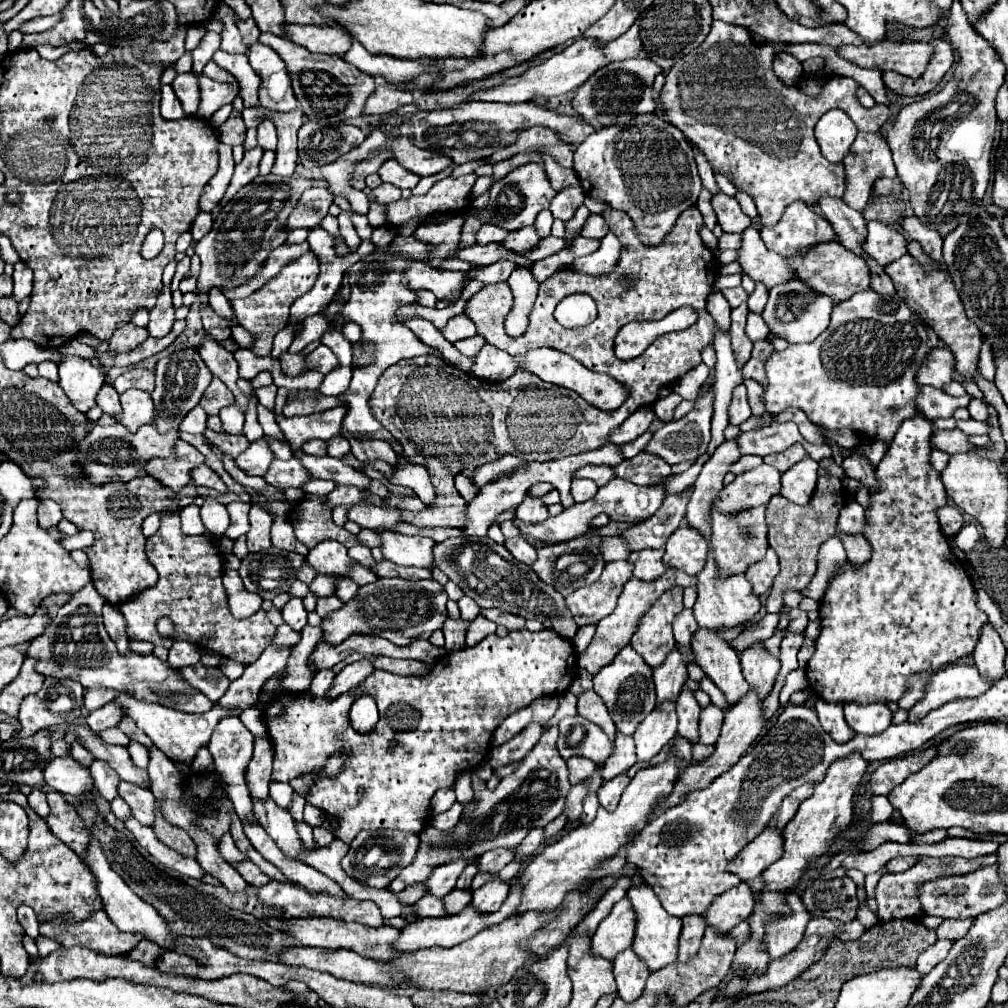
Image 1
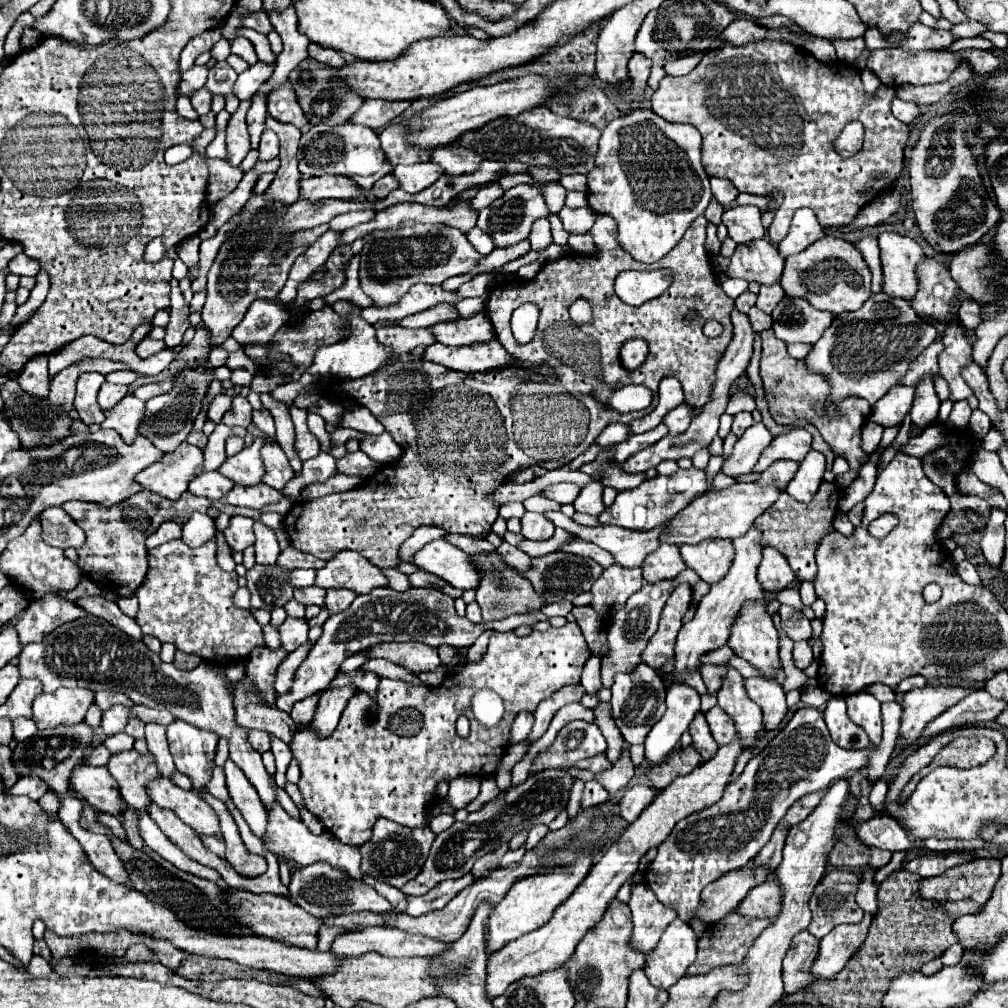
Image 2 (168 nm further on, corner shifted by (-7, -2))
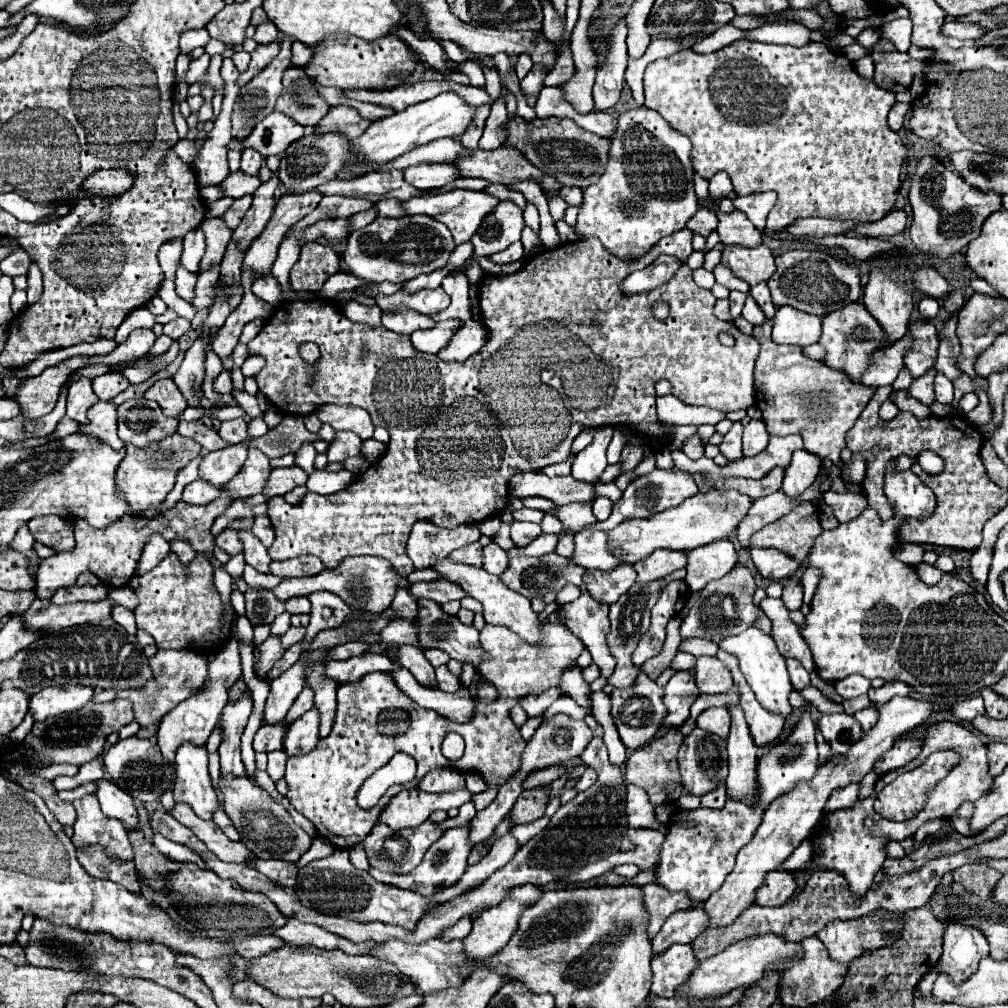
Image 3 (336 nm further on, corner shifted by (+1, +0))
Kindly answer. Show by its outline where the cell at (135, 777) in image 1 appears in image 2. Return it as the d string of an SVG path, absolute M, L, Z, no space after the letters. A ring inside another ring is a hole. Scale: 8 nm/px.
M154 778L146 786L148 796L162 808L170 808L182 822L192 826L196 832L220 836L216 812L194 792L186 792L180 786L174 786L170 780Z

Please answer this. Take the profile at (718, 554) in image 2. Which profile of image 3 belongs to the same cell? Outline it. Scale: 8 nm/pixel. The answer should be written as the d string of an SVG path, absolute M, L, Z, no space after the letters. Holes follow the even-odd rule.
M718 540L708 546L700 546L698 550L688 552L686 584L690 586L692 592L698 592L708 582L728 574L738 564L740 558L730 540Z

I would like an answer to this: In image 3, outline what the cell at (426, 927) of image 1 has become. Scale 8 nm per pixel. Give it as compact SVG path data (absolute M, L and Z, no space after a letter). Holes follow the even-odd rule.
M288 918L286 924L274 932L274 936L282 938L288 944L296 944L296 946L314 944L316 948L322 948L322 950L342 950L346 954L366 954L376 944L376 942L354 944L316 924L304 924L296 918Z

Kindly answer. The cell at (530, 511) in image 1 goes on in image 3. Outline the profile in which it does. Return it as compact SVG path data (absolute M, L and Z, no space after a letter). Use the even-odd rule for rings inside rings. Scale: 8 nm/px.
M512 522L512 532L510 538L518 548L528 546L534 538L538 538L540 534L540 524L532 524L532 522Z

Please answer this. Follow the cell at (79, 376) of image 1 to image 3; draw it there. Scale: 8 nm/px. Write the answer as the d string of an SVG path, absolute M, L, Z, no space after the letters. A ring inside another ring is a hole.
M80 378L78 382L72 382L70 384L70 390L68 390L68 410L66 410L66 414L74 422L84 424L84 422L88 422L86 420L88 408L92 404L96 404L96 402L98 402L98 396L92 390L92 380Z

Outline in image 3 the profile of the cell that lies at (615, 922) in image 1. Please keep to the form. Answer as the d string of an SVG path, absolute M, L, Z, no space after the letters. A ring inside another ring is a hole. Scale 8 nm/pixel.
M658 880L642 886L642 890L644 890L644 904L650 914L650 924L648 924L650 938L654 938L660 932L660 928L668 916L672 916L678 910L690 910L700 904L700 902L692 900L686 892L666 890L664 886L658 884Z

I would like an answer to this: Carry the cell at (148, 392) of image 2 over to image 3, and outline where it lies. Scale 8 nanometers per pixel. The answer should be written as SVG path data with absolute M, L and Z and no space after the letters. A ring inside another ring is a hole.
M170 378L158 380L156 384L152 384L152 386L146 390L144 398L158 402L160 408L164 410L164 414L170 416L170 418L182 416L182 412L184 412L186 406L188 406L186 400L184 400L184 396L182 396L182 392L176 388L176 384L174 384Z

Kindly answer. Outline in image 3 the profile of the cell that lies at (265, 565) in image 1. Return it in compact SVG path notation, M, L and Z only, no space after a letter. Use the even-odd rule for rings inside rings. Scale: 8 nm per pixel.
M248 590L246 594L246 618L252 626L272 624L276 616L284 612L284 604L270 590Z

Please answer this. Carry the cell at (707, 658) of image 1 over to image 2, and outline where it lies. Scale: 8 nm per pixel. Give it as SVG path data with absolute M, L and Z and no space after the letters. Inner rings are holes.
M728 666L726 676L722 680L722 688L716 692L718 696L718 706L732 716L736 730L740 738L744 740L744 748L752 748L754 736L762 726L762 708L748 698L748 692L744 688L744 678L742 674Z

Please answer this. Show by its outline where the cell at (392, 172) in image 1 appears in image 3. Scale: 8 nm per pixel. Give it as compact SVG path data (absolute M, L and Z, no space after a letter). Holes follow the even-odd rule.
M422 164L404 170L404 178L408 184L424 192L424 190L442 188L444 184L460 178L460 172L456 170L456 166L448 166L448 164Z

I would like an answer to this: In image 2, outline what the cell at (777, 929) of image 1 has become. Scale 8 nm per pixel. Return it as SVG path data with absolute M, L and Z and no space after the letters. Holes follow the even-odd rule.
M802 930L792 938L792 944L784 956L784 970L782 970L782 978L788 994L806 988L814 980L810 976L810 966L812 960L816 958L818 942L820 940L814 938L808 930Z

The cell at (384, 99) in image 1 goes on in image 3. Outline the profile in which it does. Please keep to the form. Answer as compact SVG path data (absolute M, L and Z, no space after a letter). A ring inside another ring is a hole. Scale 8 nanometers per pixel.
M332 106L328 114L316 124L314 134L340 132L346 138L356 138L368 128L368 120L362 120L360 114L350 106Z

